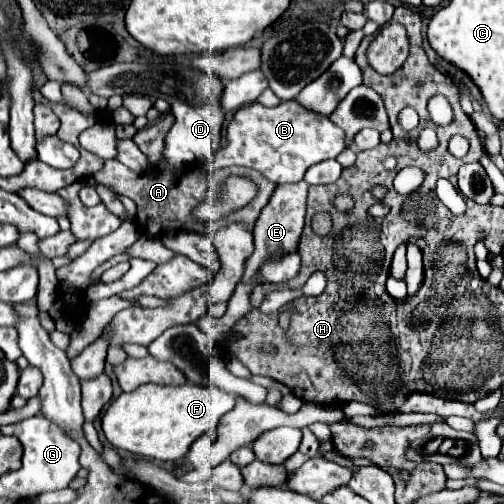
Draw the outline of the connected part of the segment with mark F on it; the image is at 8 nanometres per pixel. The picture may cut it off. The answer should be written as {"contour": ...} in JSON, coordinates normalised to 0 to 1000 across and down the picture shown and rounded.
{"contour":[[[284,762],[264,778],[244,778],[224,802],[212,810],[200,849],[208,869],[232,889],[232,893],[252,893],[260,901],[308,913],[308,917],[347,917],[359,913],[375,885],[407,857],[419,857],[431,849],[435,829],[454,817],[466,806],[466,790],[454,786],[450,778],[427,770],[427,766],[407,766],[391,770],[387,762],[363,762],[359,770],[323,770],[315,762]]]}

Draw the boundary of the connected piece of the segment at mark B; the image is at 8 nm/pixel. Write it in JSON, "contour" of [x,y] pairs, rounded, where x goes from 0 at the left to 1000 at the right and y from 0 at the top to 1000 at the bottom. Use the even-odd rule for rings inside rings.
{"contour":[[[565,198],[546,214],[526,214],[514,202],[482,210],[450,254],[450,290],[442,290],[419,317],[427,333],[494,329],[526,345],[546,365],[593,361],[605,337],[629,321],[669,313],[685,298],[685,266],[657,246],[653,234],[605,222],[581,198]]]}

